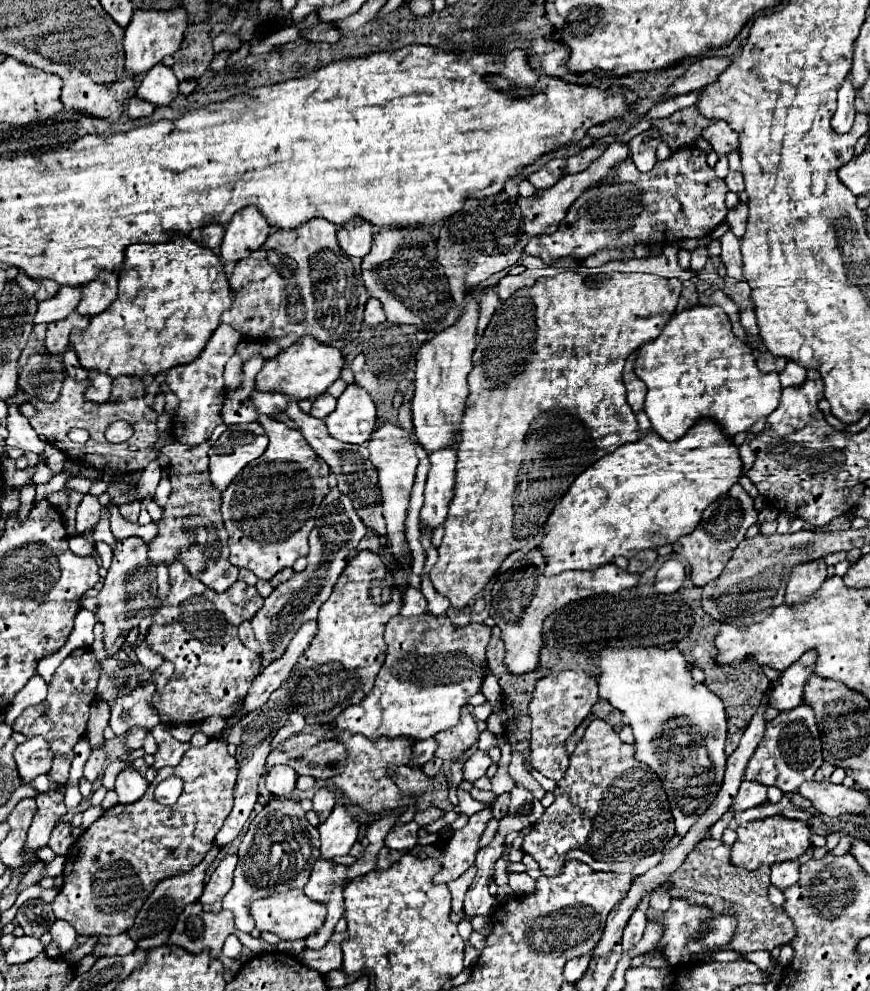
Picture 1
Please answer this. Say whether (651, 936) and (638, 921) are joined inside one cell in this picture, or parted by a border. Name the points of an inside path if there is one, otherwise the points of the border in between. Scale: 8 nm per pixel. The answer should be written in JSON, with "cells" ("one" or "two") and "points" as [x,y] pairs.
{"cells":"two","points":[[632,959],[630,957],[630,951],[643,938],[648,920]]}

